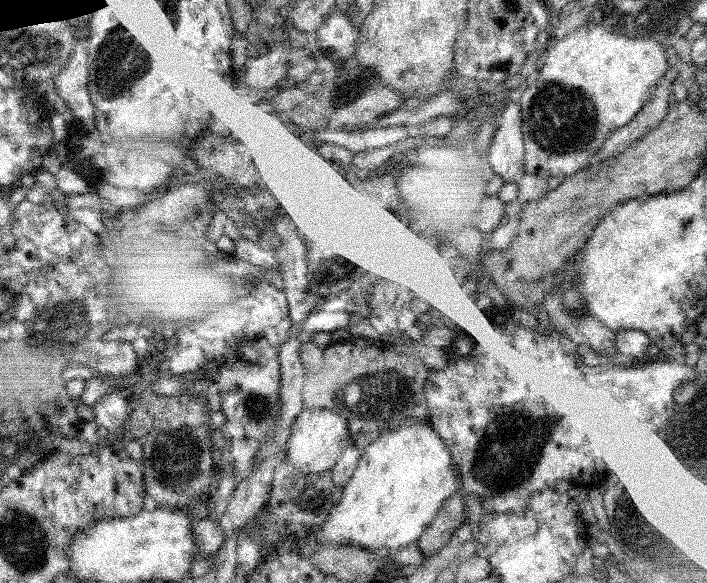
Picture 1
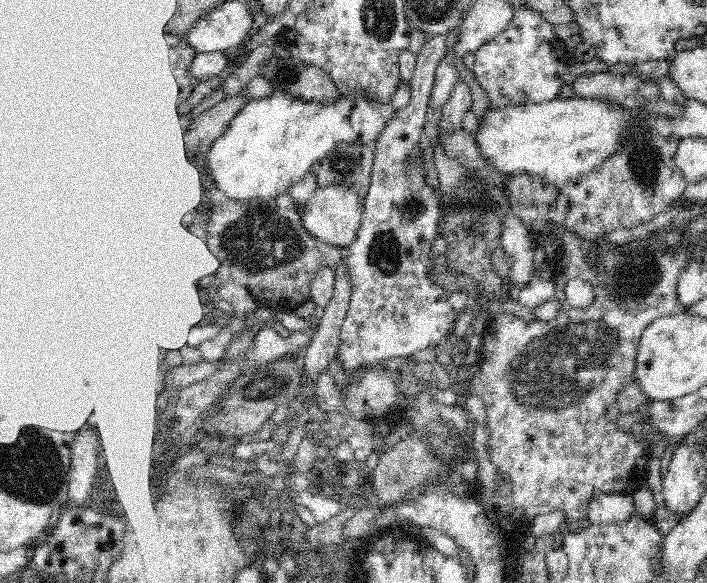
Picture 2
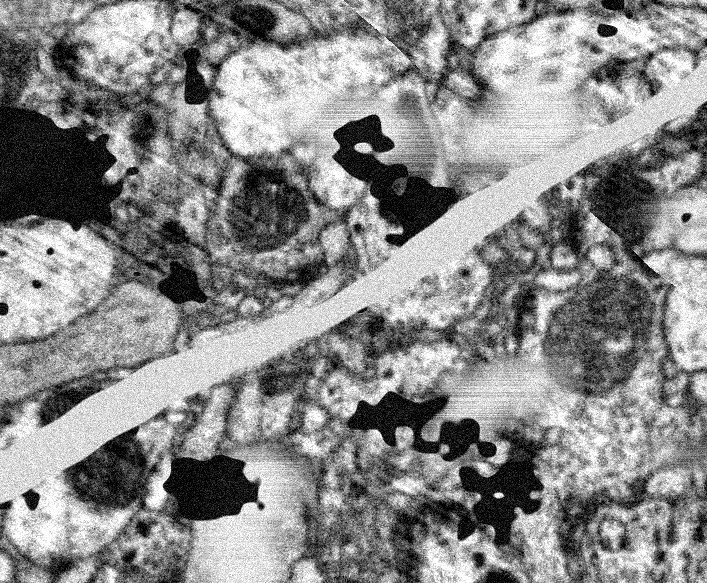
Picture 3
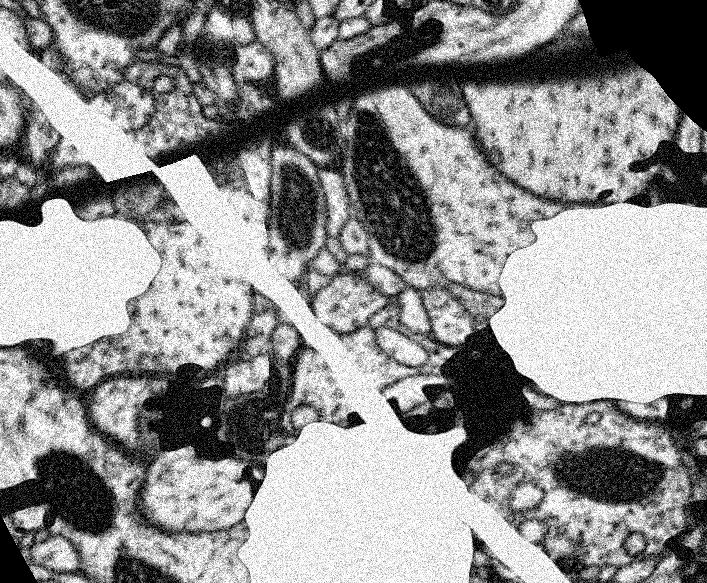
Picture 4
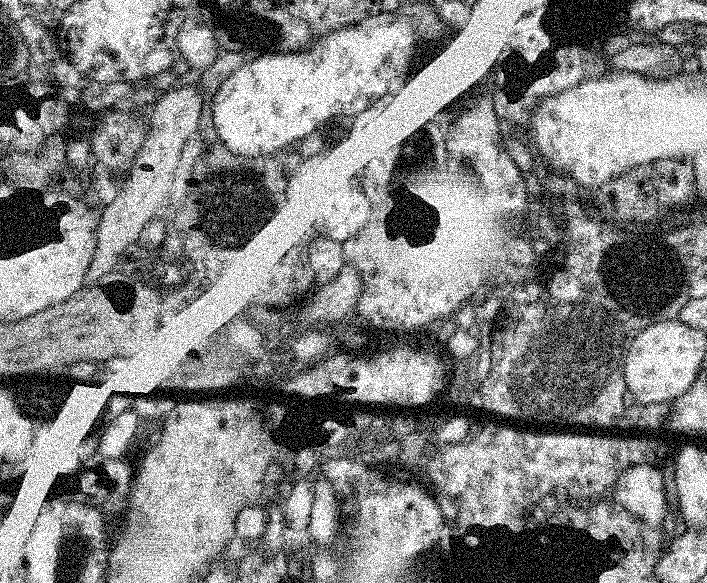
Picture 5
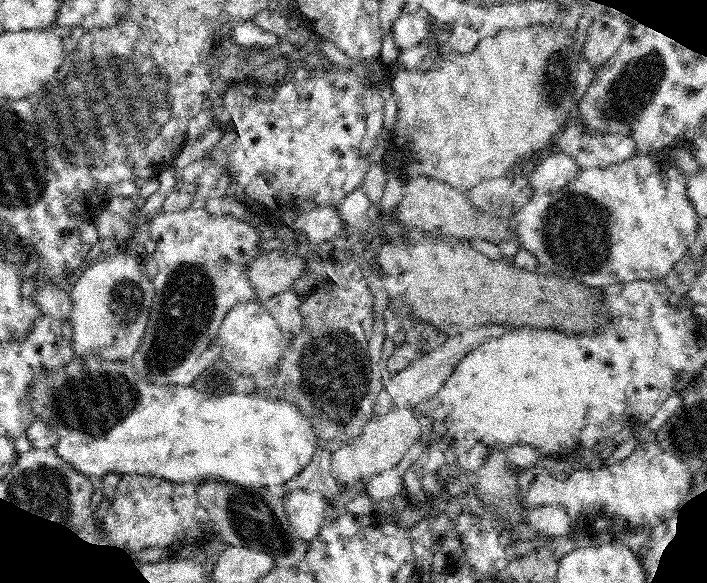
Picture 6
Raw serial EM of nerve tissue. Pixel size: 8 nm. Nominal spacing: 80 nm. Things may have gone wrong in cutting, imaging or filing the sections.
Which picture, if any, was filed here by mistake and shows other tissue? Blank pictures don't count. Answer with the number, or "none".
4

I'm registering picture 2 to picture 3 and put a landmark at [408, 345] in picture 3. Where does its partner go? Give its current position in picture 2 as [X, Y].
[372, 368]

